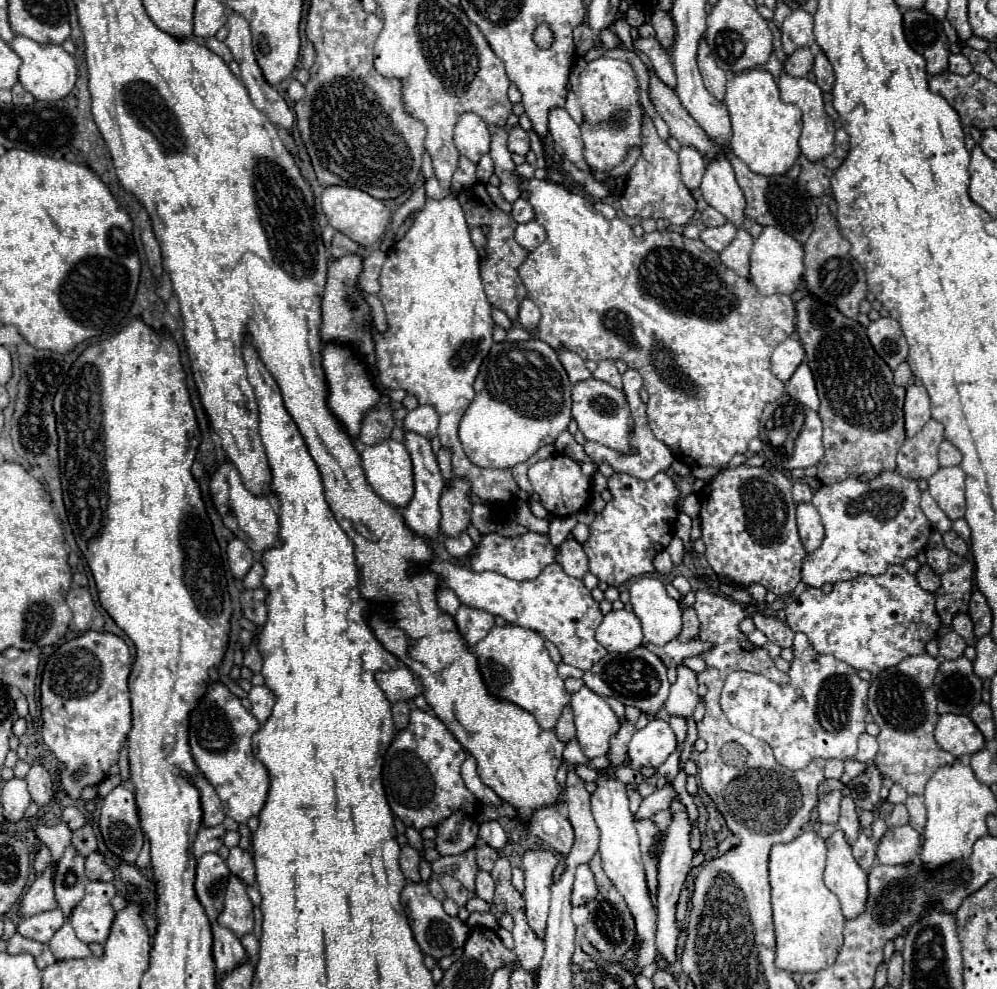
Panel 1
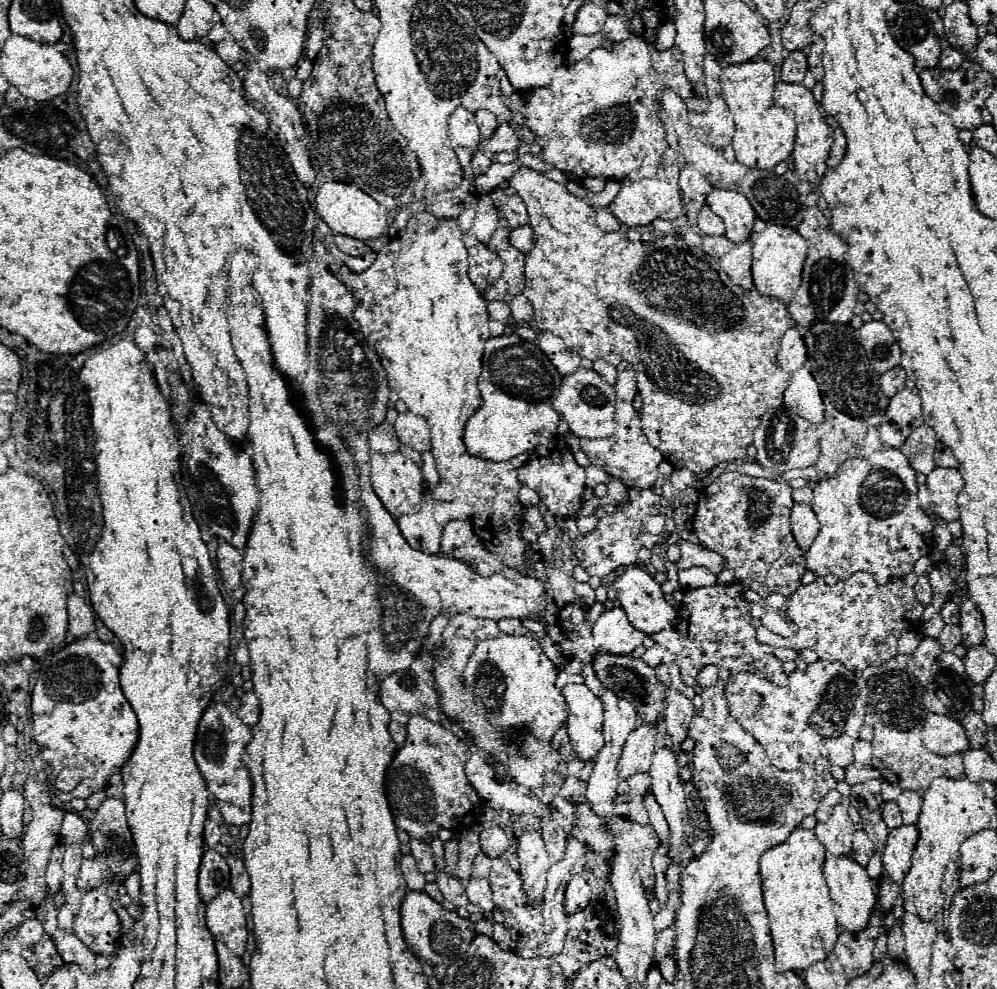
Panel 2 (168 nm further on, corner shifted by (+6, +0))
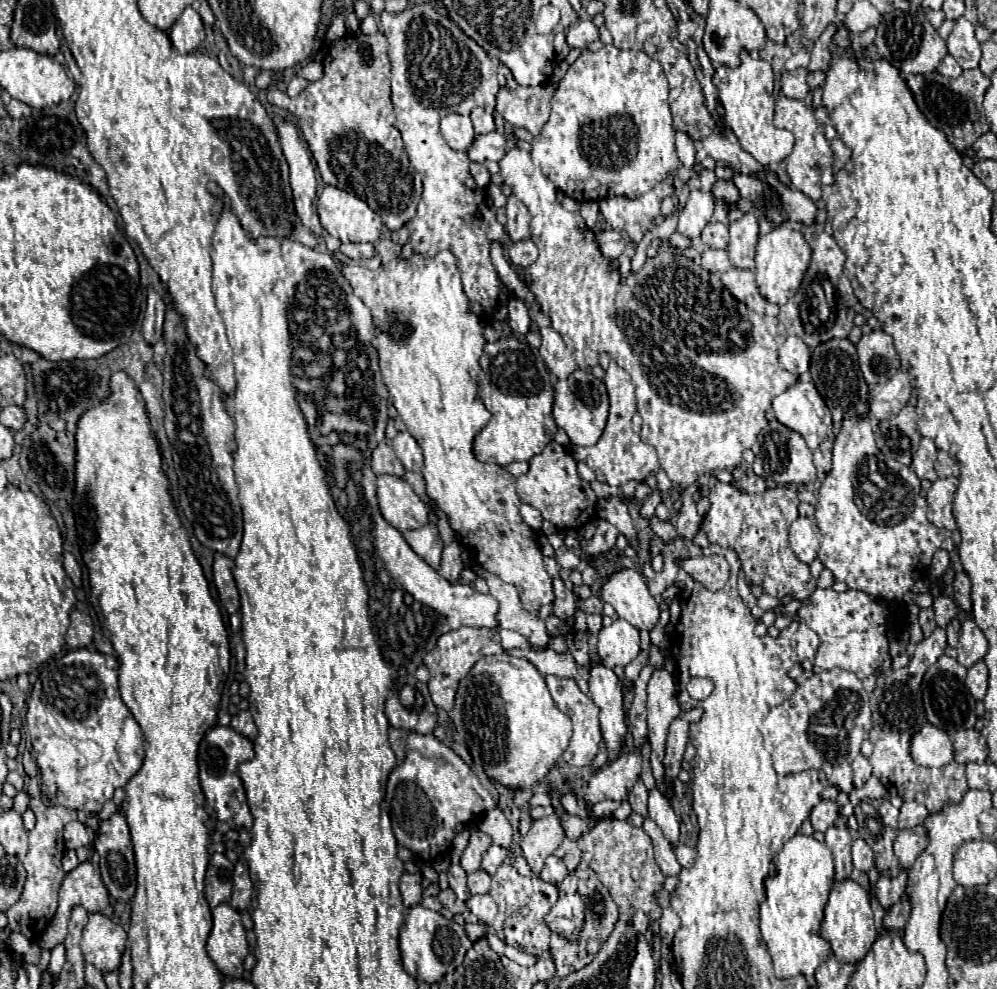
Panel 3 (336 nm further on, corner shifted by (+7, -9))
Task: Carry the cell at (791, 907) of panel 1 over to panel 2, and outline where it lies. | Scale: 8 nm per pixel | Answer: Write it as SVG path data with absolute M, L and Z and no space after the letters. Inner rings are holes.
M797 826L783 844L769 848L759 860L765 906L775 944L775 968L779 972L805 970L825 960L837 942L839 924L833 918L833 902L821 874L823 852L813 830Z

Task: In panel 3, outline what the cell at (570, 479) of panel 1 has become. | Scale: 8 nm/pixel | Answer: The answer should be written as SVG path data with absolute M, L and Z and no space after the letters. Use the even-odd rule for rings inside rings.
M550 441L540 455L530 459L528 473L516 479L516 493L522 503L536 507L542 517L554 523L558 529L578 529L596 519L596 493L588 481L578 477L576 459L556 441Z

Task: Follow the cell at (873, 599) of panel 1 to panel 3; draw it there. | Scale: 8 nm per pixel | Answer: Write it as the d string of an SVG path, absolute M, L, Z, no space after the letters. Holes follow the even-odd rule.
M816 589L798 609L798 617L804 623L808 623L808 627L812 627L812 631L816 631L822 639L814 665L822 669L840 667L856 673L858 679L870 677L876 671L876 667L888 657L886 629L892 611L888 609L878 611L878 607L896 607L896 605L878 601L876 597L870 597L864 591L850 589L844 593L836 593L834 589Z

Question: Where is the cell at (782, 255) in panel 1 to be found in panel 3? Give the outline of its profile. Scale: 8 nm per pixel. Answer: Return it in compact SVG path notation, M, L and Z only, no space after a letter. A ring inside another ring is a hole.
M776 227L766 235L758 237L756 245L756 283L760 293L776 305L784 305L798 291L802 277L810 265L812 249L800 231L788 227Z

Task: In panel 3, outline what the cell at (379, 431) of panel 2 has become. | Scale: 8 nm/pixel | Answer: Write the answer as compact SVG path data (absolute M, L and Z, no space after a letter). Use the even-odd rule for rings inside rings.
M380 443L372 453L372 469L376 475L396 475L398 479L404 477L402 463L396 459L394 451L386 443Z

